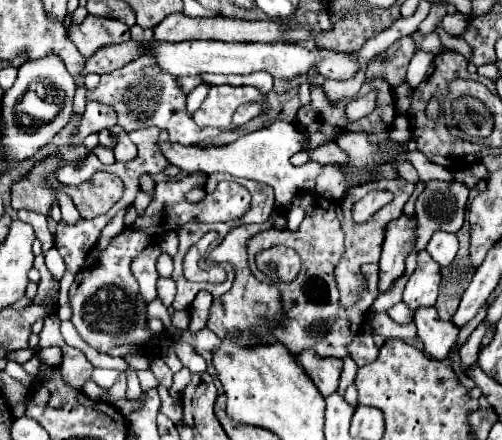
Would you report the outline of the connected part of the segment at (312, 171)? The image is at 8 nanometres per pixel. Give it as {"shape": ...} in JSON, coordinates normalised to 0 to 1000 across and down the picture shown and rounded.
{"shape":[[[546,273],[538,286],[498,300],[498,305],[474,314],[470,323],[446,327],[446,332],[394,336],[394,332],[347,327],[347,323],[311,323],[311,332],[347,377],[355,377],[363,391],[375,391],[375,395],[394,391],[394,386],[410,391],[410,395],[454,391],[462,400],[530,414],[546,427],[550,464],[562,473],[582,455],[582,445],[594,439],[610,405],[633,405],[641,395],[641,373],[633,373],[633,368],[610,368],[606,377],[578,373],[580,355],[604,339],[608,316],[586,282]]]}

